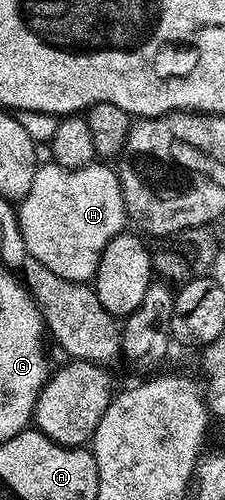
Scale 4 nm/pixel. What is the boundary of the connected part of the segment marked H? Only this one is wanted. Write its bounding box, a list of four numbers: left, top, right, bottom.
[18,163,128,282]

